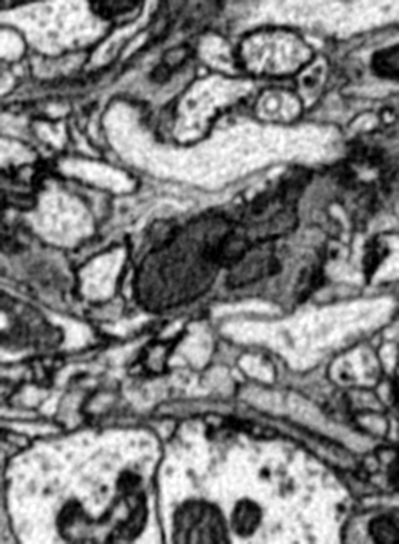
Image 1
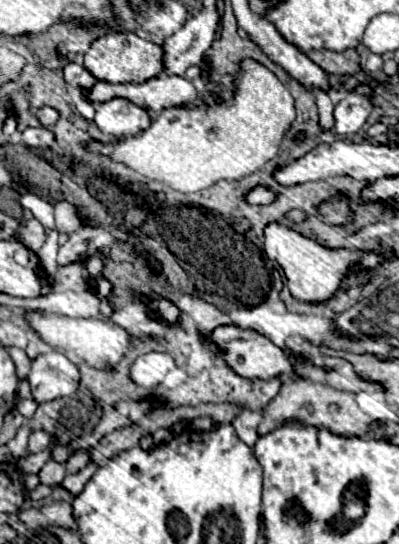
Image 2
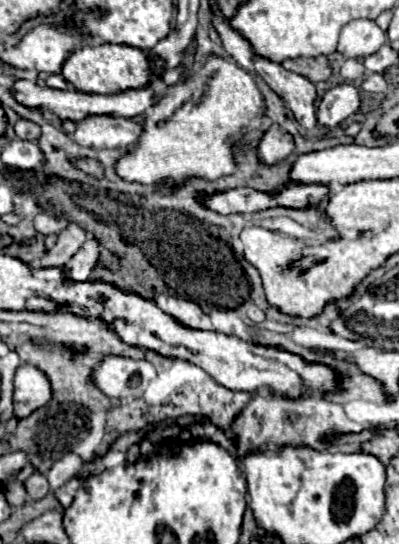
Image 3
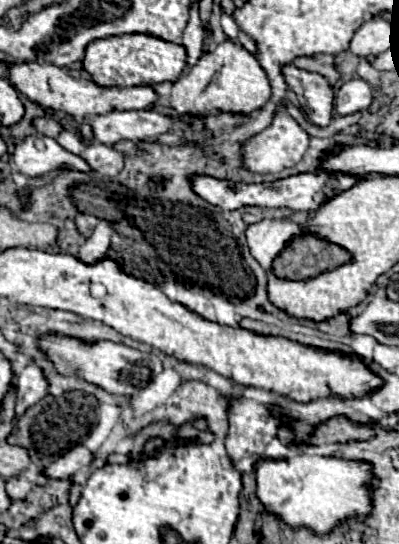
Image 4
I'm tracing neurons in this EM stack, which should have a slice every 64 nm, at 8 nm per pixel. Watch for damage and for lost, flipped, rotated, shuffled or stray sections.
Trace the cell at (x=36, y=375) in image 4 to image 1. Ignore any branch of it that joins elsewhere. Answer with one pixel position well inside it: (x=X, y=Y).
(x=358, y=367)

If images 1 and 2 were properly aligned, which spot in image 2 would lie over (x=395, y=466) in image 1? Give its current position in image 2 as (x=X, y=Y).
(x=23, y=479)

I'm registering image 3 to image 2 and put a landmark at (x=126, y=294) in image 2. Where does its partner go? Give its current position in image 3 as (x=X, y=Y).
(x=107, y=305)

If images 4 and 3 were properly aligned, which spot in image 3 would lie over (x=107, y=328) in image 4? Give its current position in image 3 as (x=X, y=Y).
(x=100, y=335)

